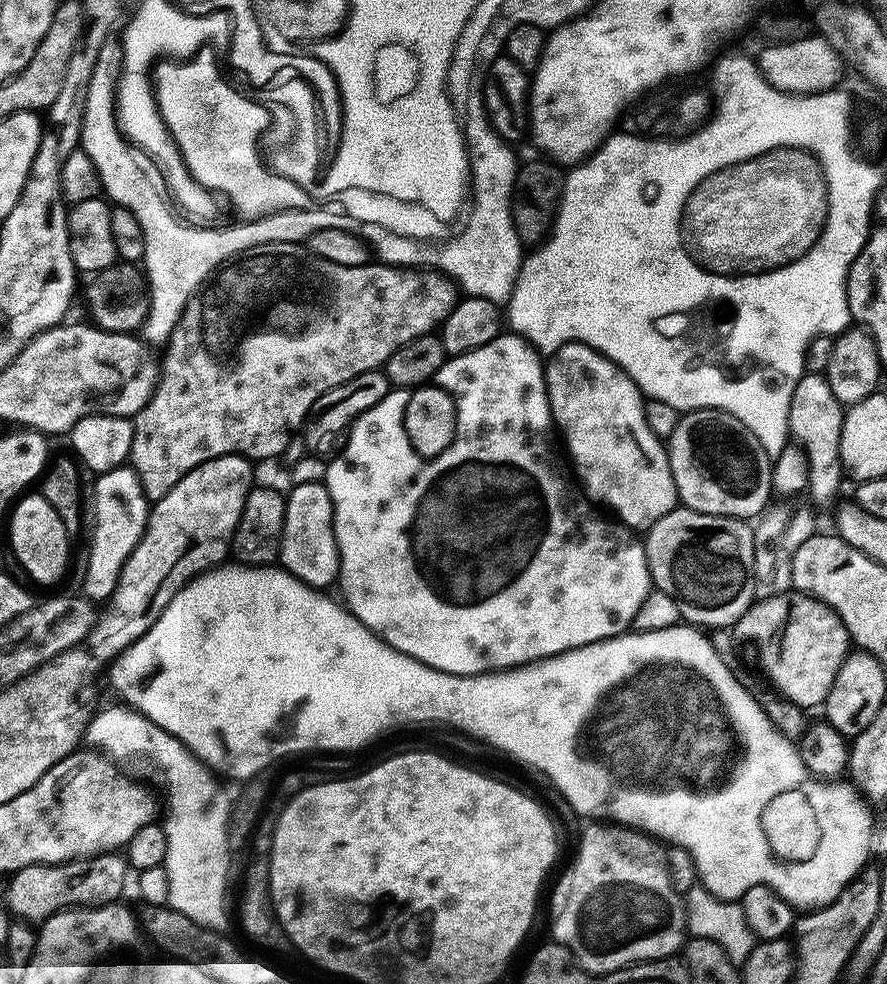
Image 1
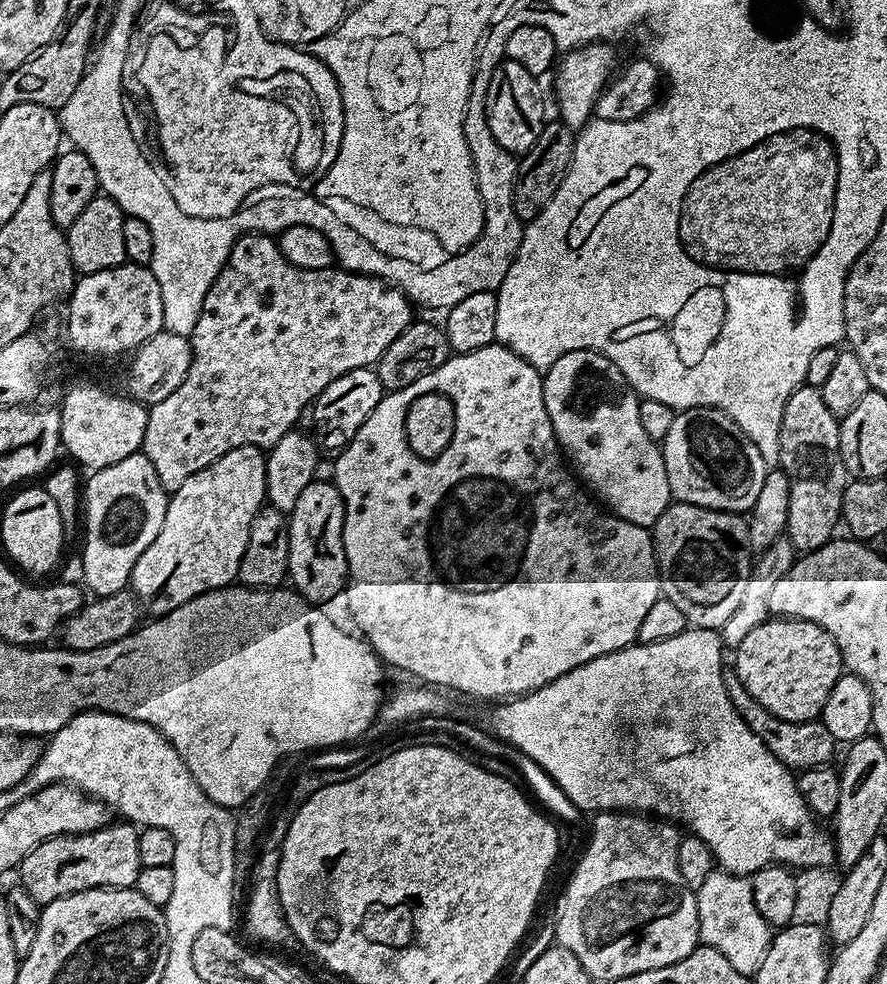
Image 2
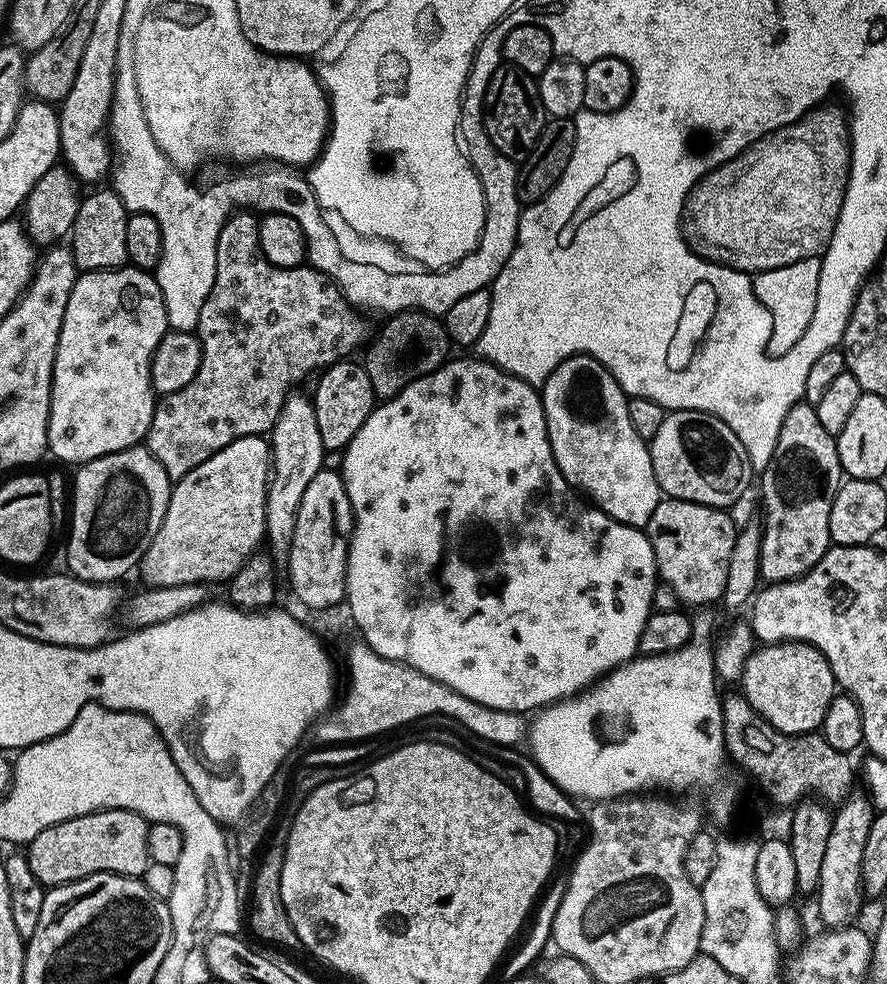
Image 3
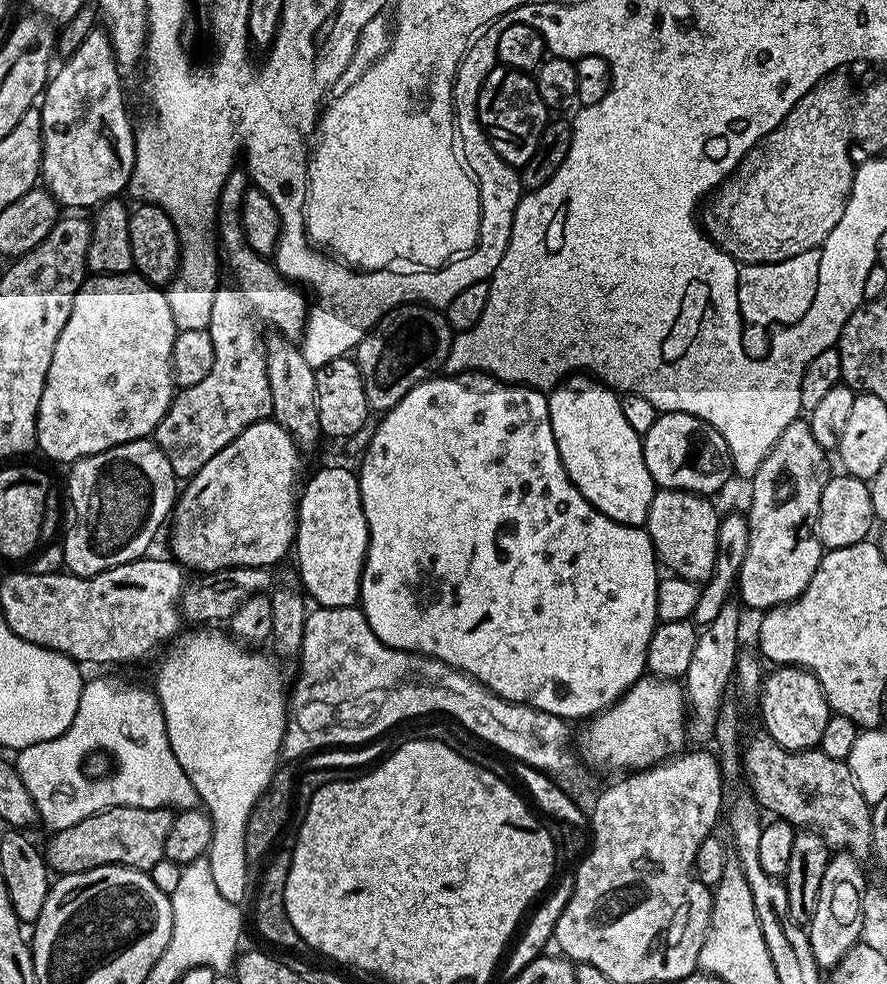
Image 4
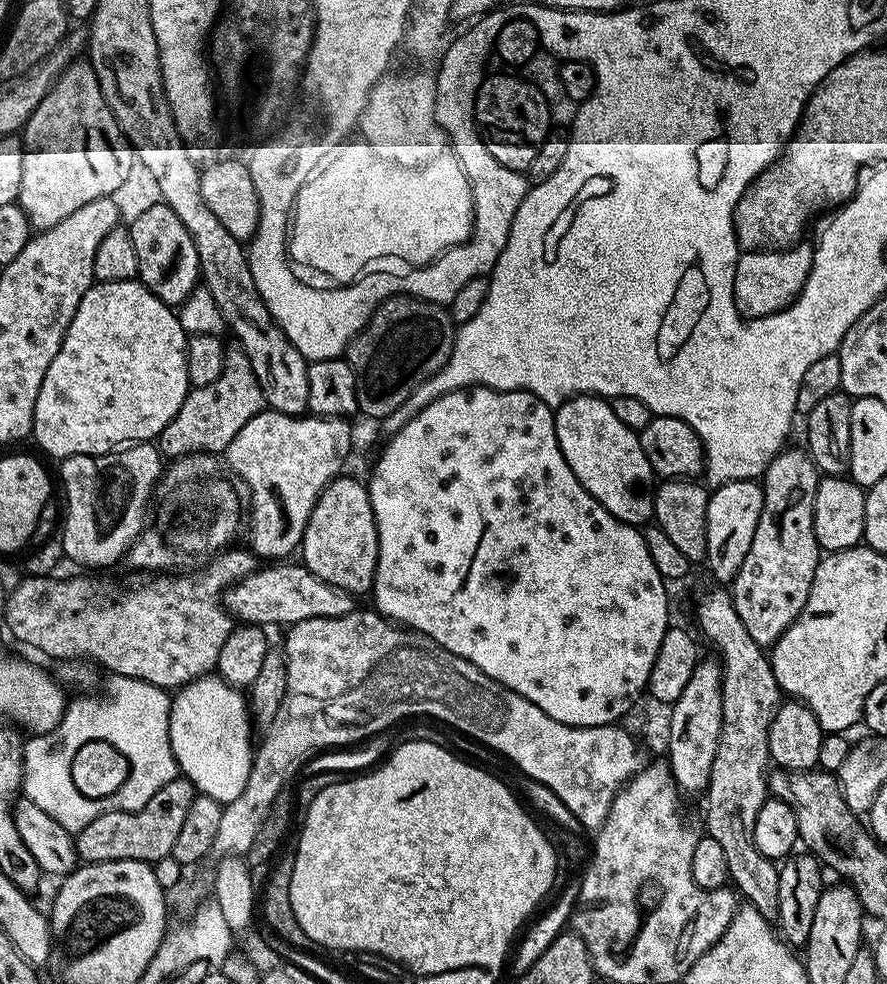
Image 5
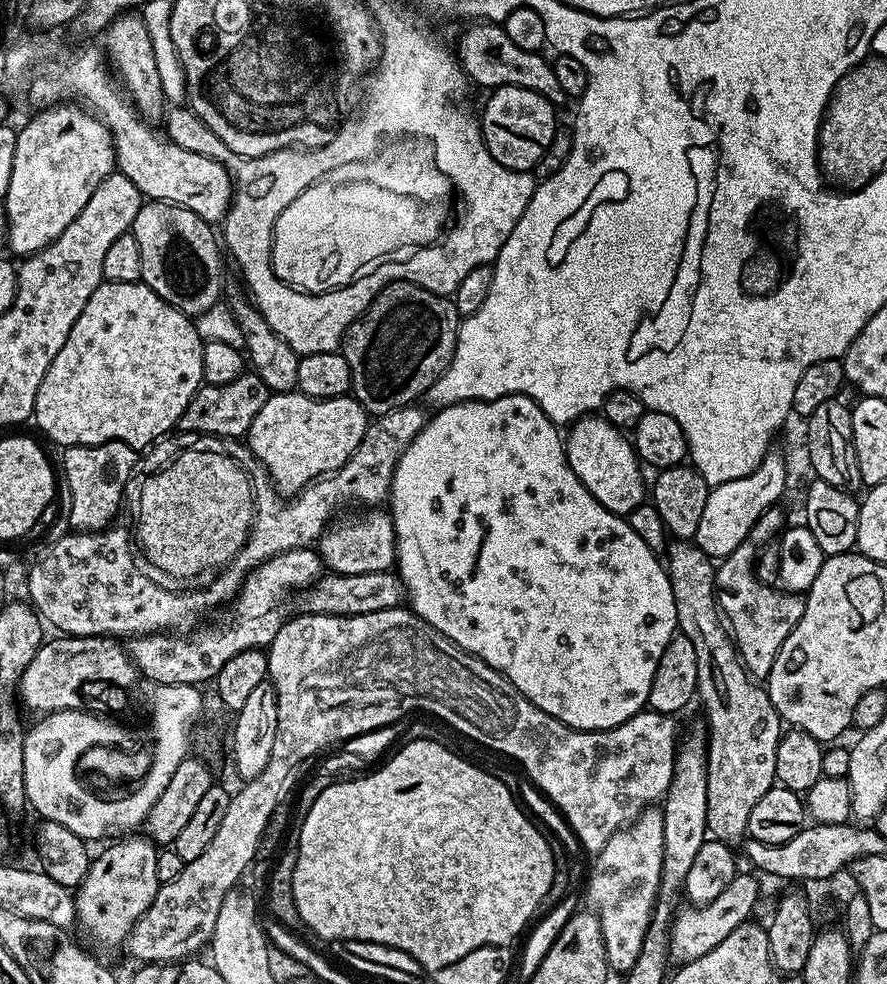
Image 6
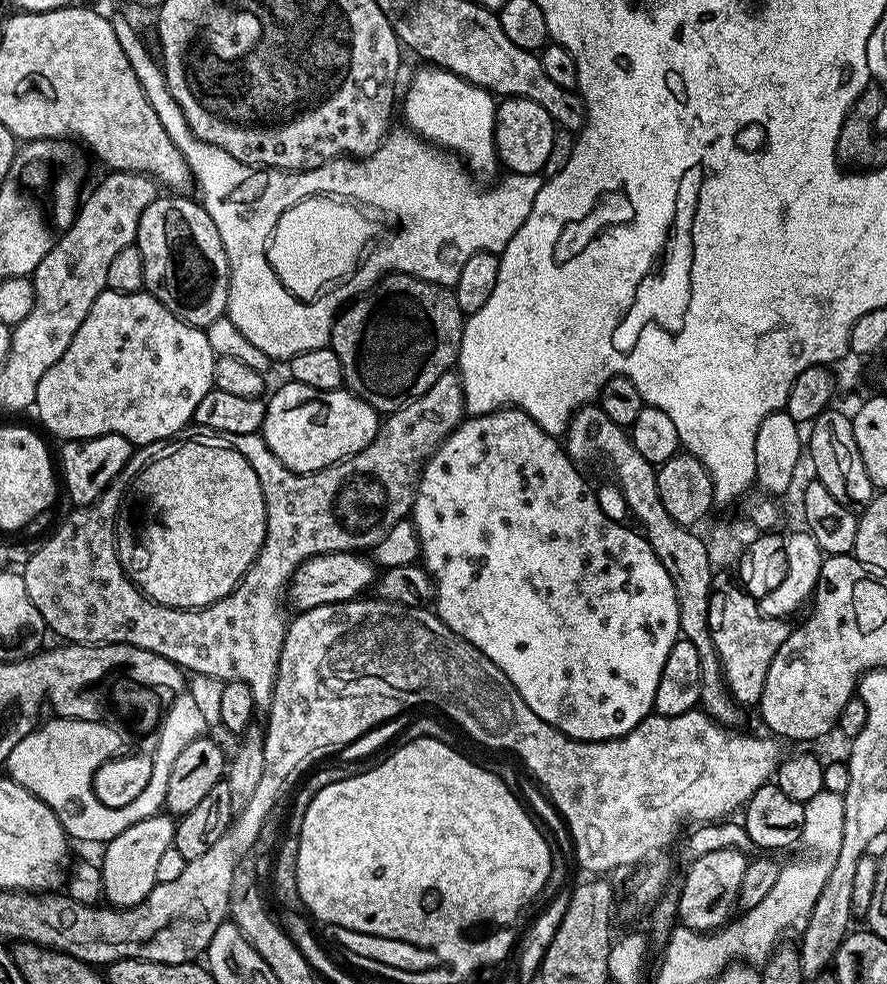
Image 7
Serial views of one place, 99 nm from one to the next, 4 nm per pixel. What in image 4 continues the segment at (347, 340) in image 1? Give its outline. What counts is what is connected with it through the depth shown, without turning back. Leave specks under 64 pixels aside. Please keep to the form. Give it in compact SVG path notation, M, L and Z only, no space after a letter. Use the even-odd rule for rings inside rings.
M237 166L232 168L220 191L218 240L224 243L222 260L232 267L236 285L233 288L221 286L214 294L214 308L210 310L207 327L214 348L214 364L202 382L181 388L173 395L172 405L154 433L156 445L166 454L177 478L191 478L218 454L218 450L234 442L242 430L271 417L270 382L267 381L265 341L260 336L260 323L273 324L279 335L295 338L303 333L308 320L309 297L307 300L295 283L285 280L244 240L239 210L249 187L247 169Z

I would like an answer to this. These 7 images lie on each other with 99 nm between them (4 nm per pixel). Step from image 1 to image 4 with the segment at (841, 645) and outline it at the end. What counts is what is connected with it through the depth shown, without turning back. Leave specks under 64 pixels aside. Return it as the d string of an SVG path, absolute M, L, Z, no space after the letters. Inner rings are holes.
M795 666L773 667L761 683L758 699L760 716L764 719L763 731L774 738L778 746L791 752L806 752L819 745L830 709L826 694L813 672Z

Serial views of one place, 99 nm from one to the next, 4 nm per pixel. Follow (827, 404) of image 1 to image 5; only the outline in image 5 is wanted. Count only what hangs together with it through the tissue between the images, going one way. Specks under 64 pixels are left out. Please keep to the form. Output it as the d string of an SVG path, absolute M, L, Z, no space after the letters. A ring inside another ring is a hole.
M791 446L781 450L764 470L762 518L758 518L758 530L754 530L750 554L746 554L742 570L738 570L732 579L730 591L732 605L734 610L738 610L738 618L742 618L742 626L746 626L750 638L754 638L754 642L758 642L765 650L771 649L782 633L800 616L812 589L816 567L822 559L822 549L814 534L814 494L818 494L821 479L822 473L807 451L800 449L799 452Z

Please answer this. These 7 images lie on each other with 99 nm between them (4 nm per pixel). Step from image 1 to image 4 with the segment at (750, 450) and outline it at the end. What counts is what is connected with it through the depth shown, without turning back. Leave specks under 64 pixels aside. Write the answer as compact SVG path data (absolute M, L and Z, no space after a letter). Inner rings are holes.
M660 412L654 426L650 426L650 430L642 438L642 443L646 470L650 470L657 489L677 488L683 492L699 492L701 496L711 497L712 492L726 487L728 479L733 479L732 455L726 446L726 438L722 438L722 434L714 430L714 426L698 419L697 416L685 412Z

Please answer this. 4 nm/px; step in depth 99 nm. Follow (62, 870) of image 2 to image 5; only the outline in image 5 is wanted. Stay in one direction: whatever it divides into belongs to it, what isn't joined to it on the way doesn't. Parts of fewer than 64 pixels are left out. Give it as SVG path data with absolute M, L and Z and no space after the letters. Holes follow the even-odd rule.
M177 778L166 782L150 802L131 810L103 812L94 818L81 832L75 833L76 855L83 863L97 864L111 860L137 860L154 865L172 854L174 841L178 838L190 802L198 795L196 787L189 780Z

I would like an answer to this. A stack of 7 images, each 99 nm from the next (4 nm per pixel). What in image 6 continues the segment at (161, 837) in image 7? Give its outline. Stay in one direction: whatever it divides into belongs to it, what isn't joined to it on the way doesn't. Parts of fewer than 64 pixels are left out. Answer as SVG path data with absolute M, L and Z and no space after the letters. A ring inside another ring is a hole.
M120 838L117 844L112 844L108 849L105 850L104 853L101 854L100 857L93 859L91 863L88 865L88 873L86 874L86 878L82 883L80 883L80 887L75 889L74 899L76 902L76 924L79 927L84 927L86 931L89 932L90 935L93 936L94 939L97 940L100 944L116 944L119 942L127 941L128 935L132 932L132 928L138 922L138 918L142 918L142 914L146 914L146 910L150 906L150 902L154 902L154 898L156 897L156 892L160 888L161 882L158 878L158 874L156 873L156 854L158 851L157 845L153 844L151 840L147 838L141 838L141 840L124 840L128 838Z

